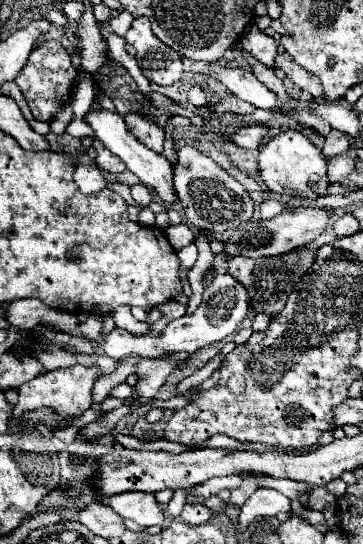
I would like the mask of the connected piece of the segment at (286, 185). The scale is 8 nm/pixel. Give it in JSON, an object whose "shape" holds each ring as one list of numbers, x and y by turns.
{"shape":[[285,130,261,148,259,174,265,186,275,194,283,194,291,198,307,198,307,200,327,196,327,188,329,188,327,160,321,154,321,150,297,130]]}

